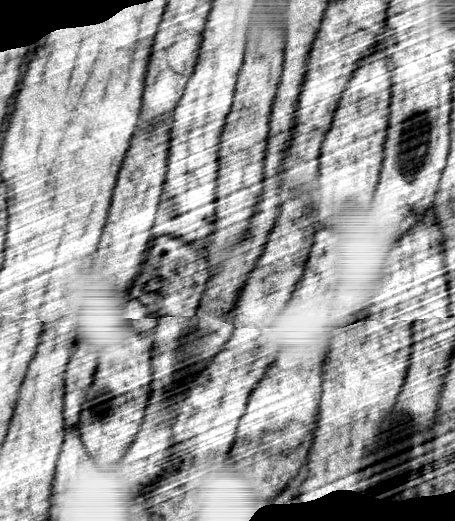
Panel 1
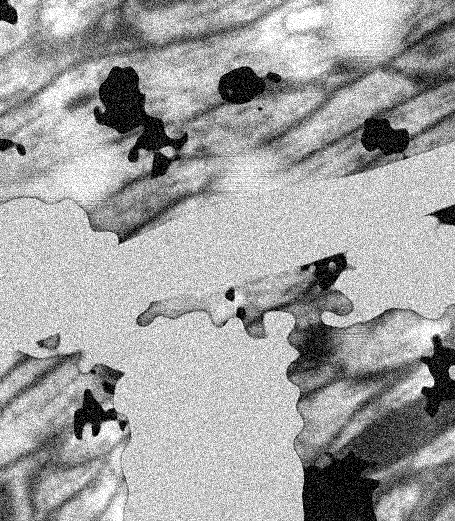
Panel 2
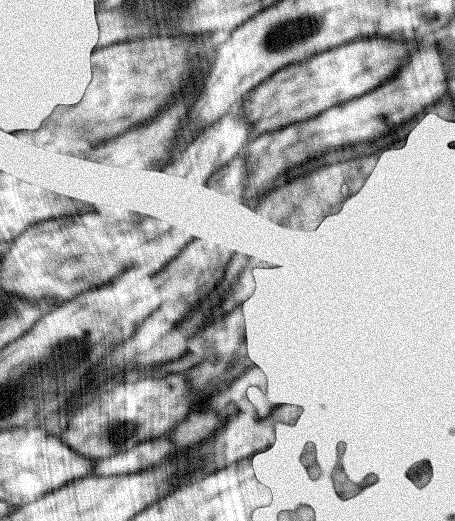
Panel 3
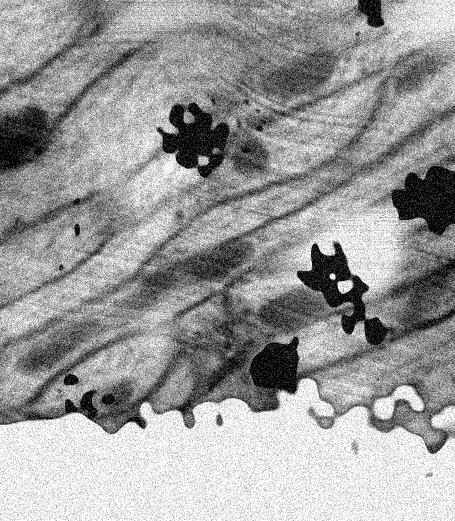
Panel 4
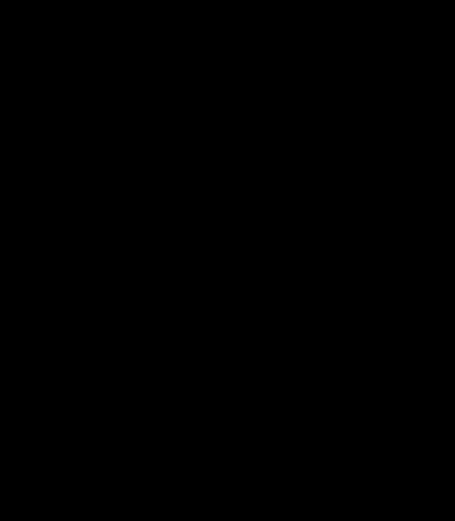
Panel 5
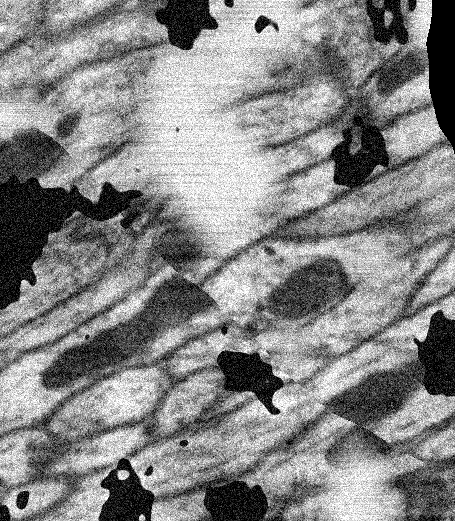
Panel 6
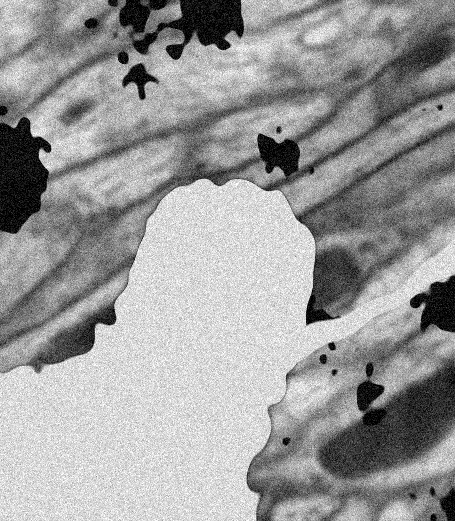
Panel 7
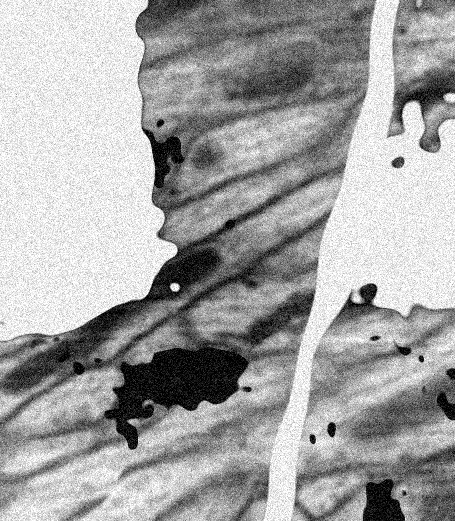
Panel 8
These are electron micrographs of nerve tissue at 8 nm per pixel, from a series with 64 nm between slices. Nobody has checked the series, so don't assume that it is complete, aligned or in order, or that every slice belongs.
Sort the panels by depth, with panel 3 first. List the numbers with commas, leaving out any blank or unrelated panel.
3, 1, 4, 8, 6, 7, 2

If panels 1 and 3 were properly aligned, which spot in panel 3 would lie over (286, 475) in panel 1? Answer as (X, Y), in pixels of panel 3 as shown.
(4, 263)

